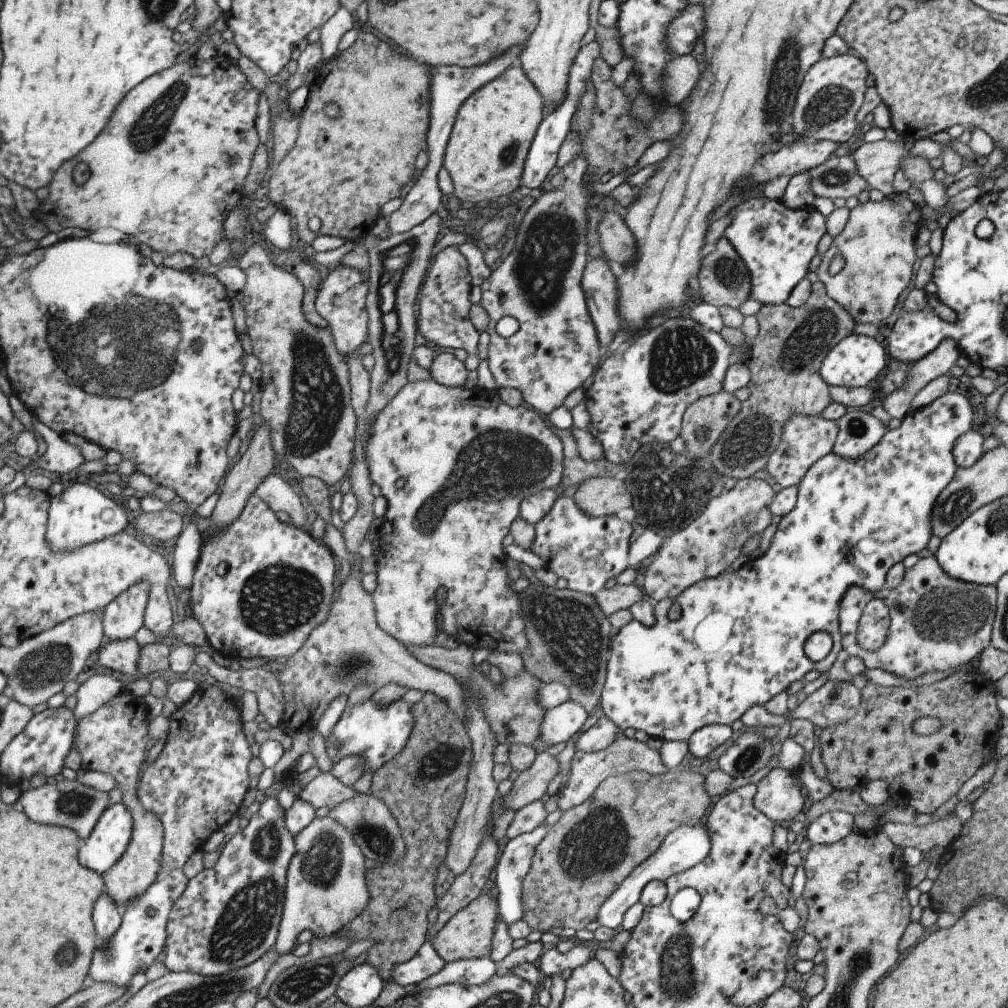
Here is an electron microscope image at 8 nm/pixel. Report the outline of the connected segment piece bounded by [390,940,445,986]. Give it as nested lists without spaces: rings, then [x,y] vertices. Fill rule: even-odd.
[[[425,940],[409,960],[394,964],[390,970],[390,980],[399,986],[416,985],[428,976],[438,973],[444,964],[429,940]]]

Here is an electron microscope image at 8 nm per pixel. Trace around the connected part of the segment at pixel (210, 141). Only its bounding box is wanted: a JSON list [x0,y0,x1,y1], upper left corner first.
[38,56,259,258]

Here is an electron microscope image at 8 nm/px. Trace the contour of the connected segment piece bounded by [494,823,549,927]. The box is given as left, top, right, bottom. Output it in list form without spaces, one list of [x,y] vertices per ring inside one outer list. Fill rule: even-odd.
[[[543,823],[538,824],[531,832],[508,840],[499,854],[494,884],[498,890],[498,912],[507,927],[521,919],[521,881],[530,867],[534,848],[542,841],[548,830]]]

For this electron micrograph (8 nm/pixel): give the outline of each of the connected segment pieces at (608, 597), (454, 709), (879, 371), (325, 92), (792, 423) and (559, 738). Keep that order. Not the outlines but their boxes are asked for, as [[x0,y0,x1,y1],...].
[[594,583,641,617],[276,565,464,732],[819,333,888,387],[266,31,430,247],[765,415,837,488],[538,701,588,748]]

